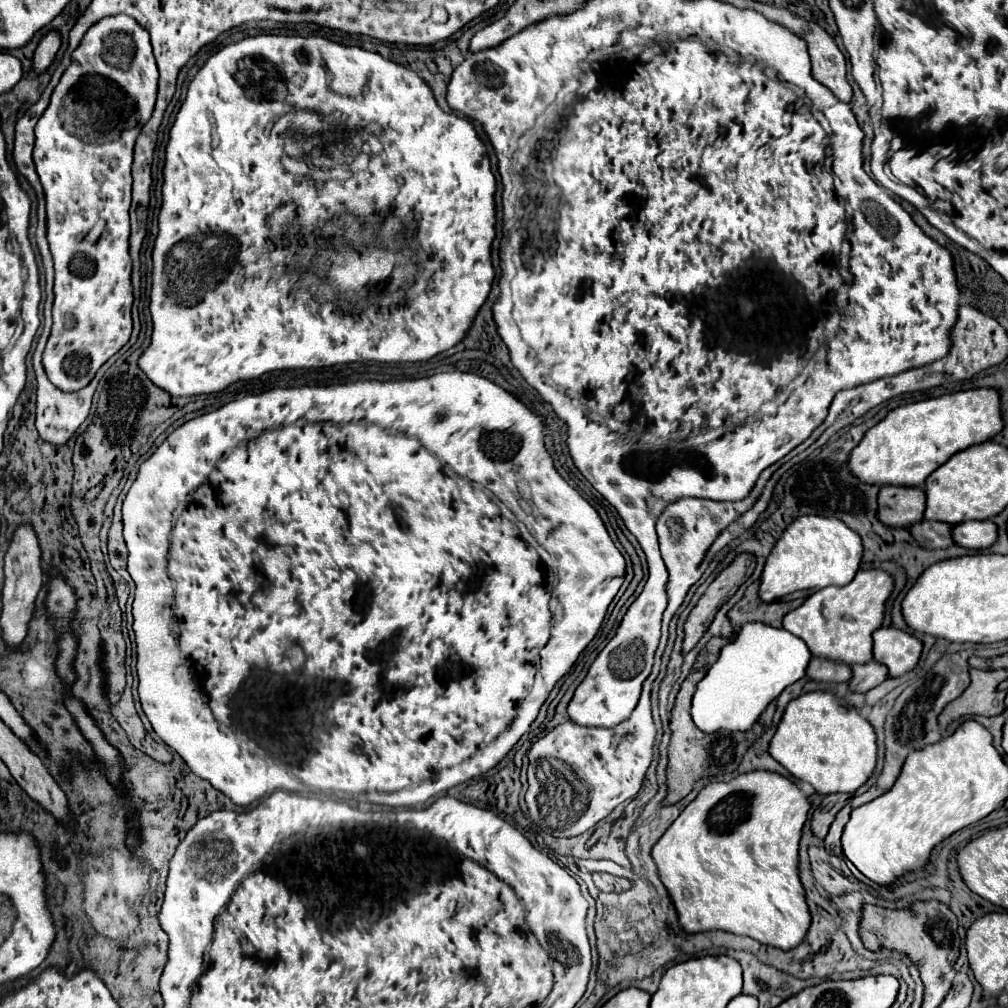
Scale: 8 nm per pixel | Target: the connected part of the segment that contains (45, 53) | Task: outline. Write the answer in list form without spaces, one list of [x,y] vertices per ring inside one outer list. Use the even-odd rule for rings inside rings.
[[[50,31],[42,41],[40,45],[36,47],[34,51],[34,57],[32,57],[32,71],[36,75],[40,75],[44,69],[48,69],[48,65],[52,63],[56,51],[60,49],[60,35],[56,31]]]

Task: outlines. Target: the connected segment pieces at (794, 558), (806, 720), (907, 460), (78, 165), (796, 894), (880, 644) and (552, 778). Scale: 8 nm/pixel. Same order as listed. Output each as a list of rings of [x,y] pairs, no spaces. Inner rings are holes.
[[[802,515],[784,529],[776,541],[760,583],[760,599],[770,603],[776,599],[798,599],[816,593],[828,585],[848,585],[860,569],[862,541],[856,531],[844,525],[840,519],[822,515]]]
[[[812,691],[788,703],[770,741],[770,755],[818,793],[854,793],[876,769],[878,745],[874,727],[858,709],[848,707],[832,693]]]
[[[990,387],[924,399],[896,407],[884,421],[874,425],[862,443],[854,447],[848,467],[864,483],[922,487],[926,477],[954,453],[990,441],[1000,429],[1004,429],[1004,421],[1000,421],[1000,393]]]
[[[110,15],[92,25],[76,51],[72,63],[56,85],[48,109],[36,123],[34,165],[46,199],[46,239],[54,259],[54,305],[52,333],[48,337],[42,365],[46,377],[60,391],[80,391],[94,373],[118,353],[132,333],[132,261],[128,255],[130,237],[130,189],[132,189],[132,153],[142,125],[150,119],[158,91],[158,69],[152,55],[150,35],[128,15]],[[96,219],[106,219],[106,229],[98,243],[84,241]]]
[[[750,771],[750,773],[744,773],[744,775],[738,775],[736,779],[728,781],[728,783],[708,783],[700,793],[698,797],[682,811],[682,815],[668,827],[668,831],[658,839],[658,843],[654,845],[652,849],[652,857],[656,861],[656,867],[658,867],[658,873],[660,873],[660,881],[666,885],[674,905],[676,905],[676,911],[678,911],[678,919],[680,919],[680,925],[688,931],[688,933],[700,933],[700,931],[712,931],[712,929],[720,929],[720,931],[728,931],[728,933],[734,933],[734,935],[748,935],[764,945],[772,945],[772,947],[778,947],[778,949],[794,949],[796,945],[800,945],[800,941],[806,937],[808,933],[808,927],[810,927],[810,911],[808,911],[808,903],[806,903],[806,893],[804,893],[804,887],[800,883],[800,877],[798,877],[798,841],[800,841],[800,833],[802,833],[802,827],[808,819],[808,809],[810,809],[810,803],[808,799],[804,797],[804,793],[786,777],[778,775],[778,773],[772,773],[772,771]],[[716,807],[722,807],[724,815],[718,815],[714,817],[712,821],[712,813]]]
[[[880,627],[874,631],[874,659],[884,663],[890,677],[900,677],[912,671],[922,653],[922,641],[902,629]]]
[[[636,705],[632,715],[612,729],[562,723],[528,751],[526,805],[530,819],[552,837],[574,837],[608,817],[616,805],[634,797],[652,763],[656,727],[650,705]]]

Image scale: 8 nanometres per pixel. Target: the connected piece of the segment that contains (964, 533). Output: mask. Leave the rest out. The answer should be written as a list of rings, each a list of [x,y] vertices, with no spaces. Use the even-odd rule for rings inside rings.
[[[966,521],[952,529],[952,537],[966,549],[986,549],[996,543],[998,531],[994,521]]]

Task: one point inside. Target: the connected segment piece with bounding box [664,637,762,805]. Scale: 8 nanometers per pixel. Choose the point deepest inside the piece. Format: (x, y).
(693, 754)

